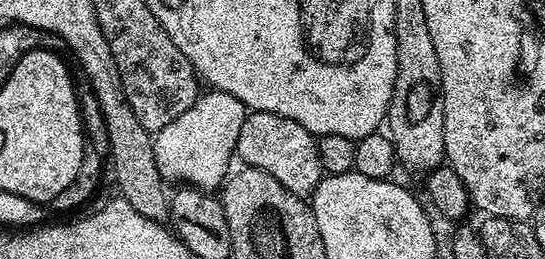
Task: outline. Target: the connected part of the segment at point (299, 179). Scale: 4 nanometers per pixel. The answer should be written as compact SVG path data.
M252 111L245 114L238 133L235 158L243 166L262 169L270 173L278 185L301 197L311 196L320 183L324 170L318 161L317 136L312 135L298 121L269 111Z

